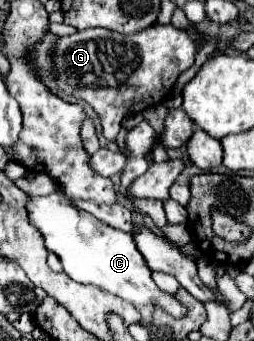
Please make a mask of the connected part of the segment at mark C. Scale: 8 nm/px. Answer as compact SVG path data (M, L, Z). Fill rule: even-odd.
M52 191L46 197L30 197L26 203L28 221L42 233L46 249L58 255L64 273L78 283L96 285L102 291L122 297L132 305L158 305L176 319L186 313L186 309L174 299L174 295L164 293L152 281L152 271L144 265L144 257L134 245L132 235L114 229L90 213L74 207L64 193Z

